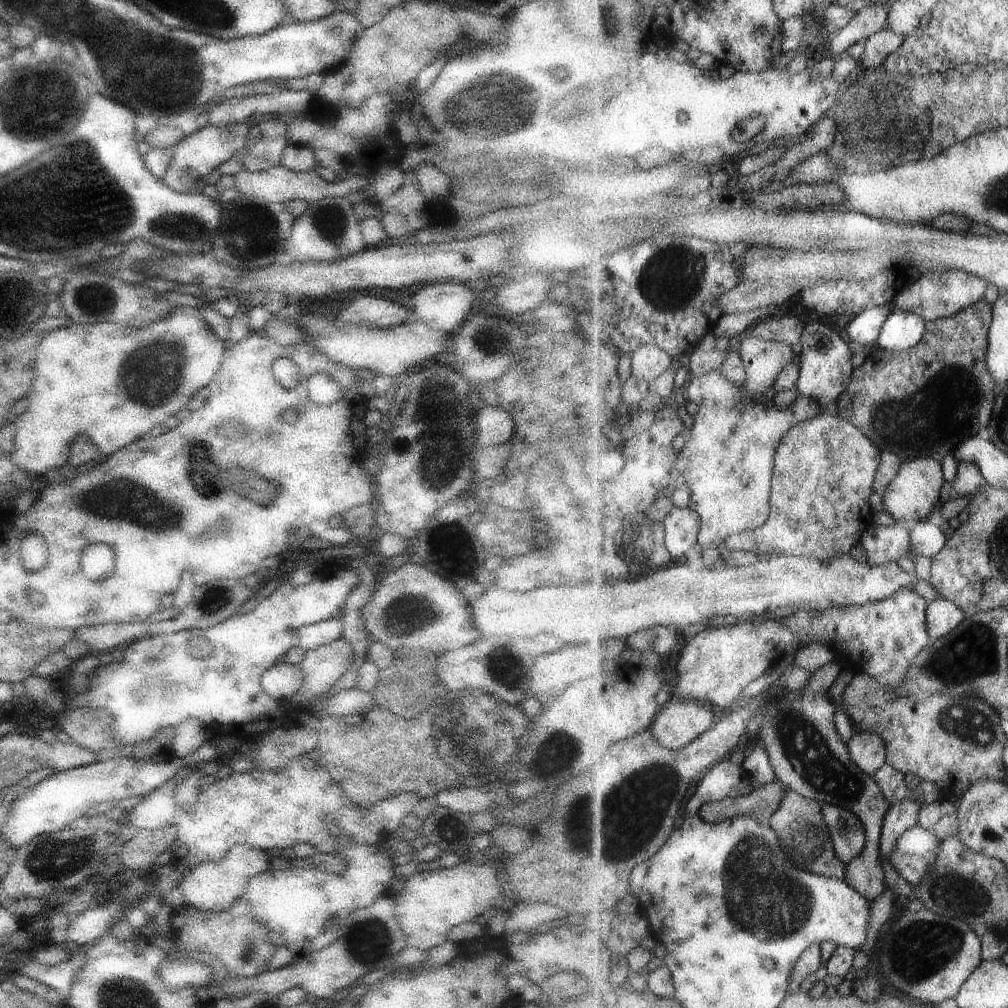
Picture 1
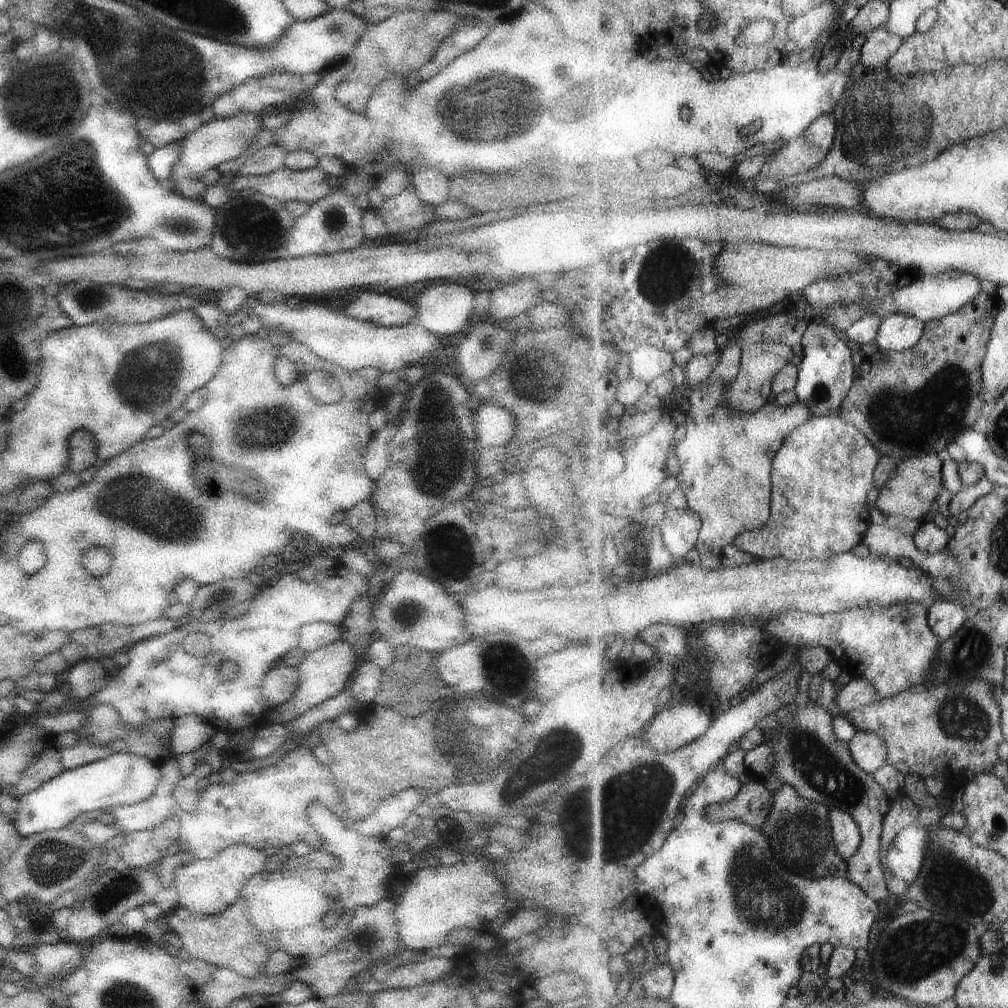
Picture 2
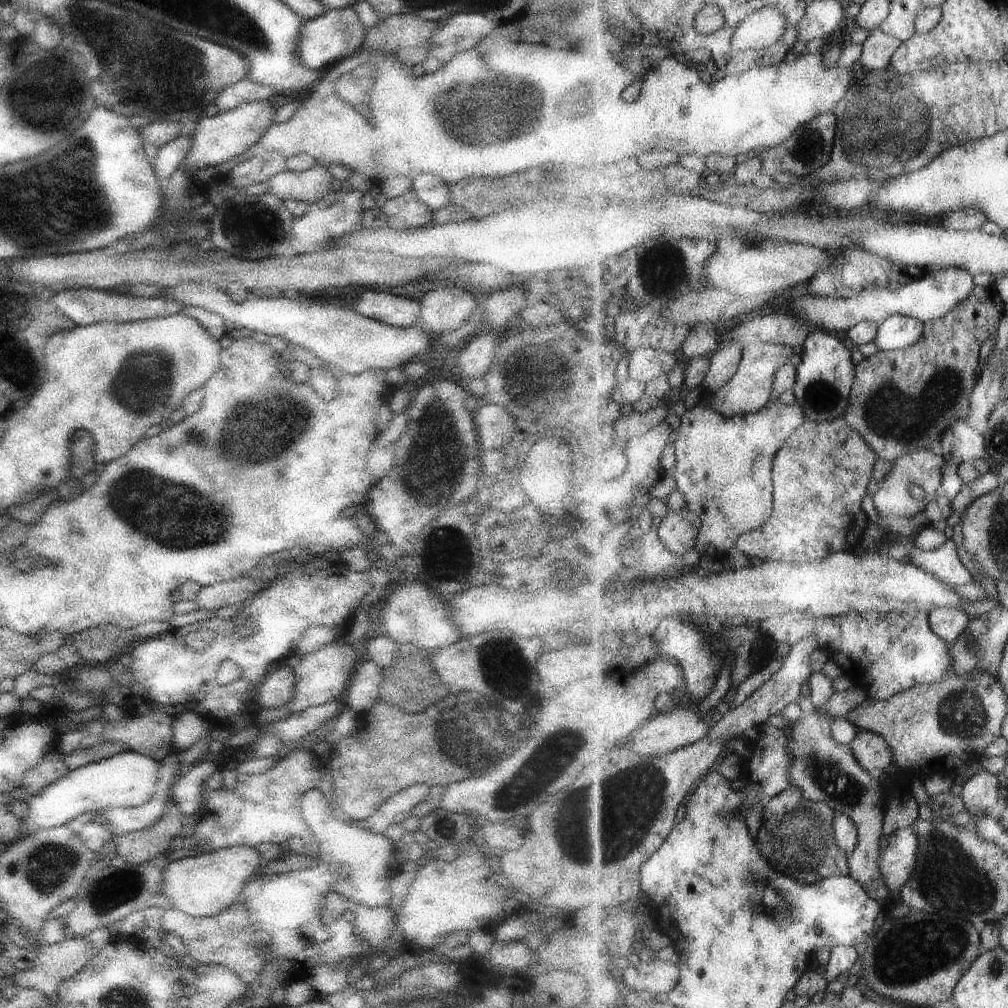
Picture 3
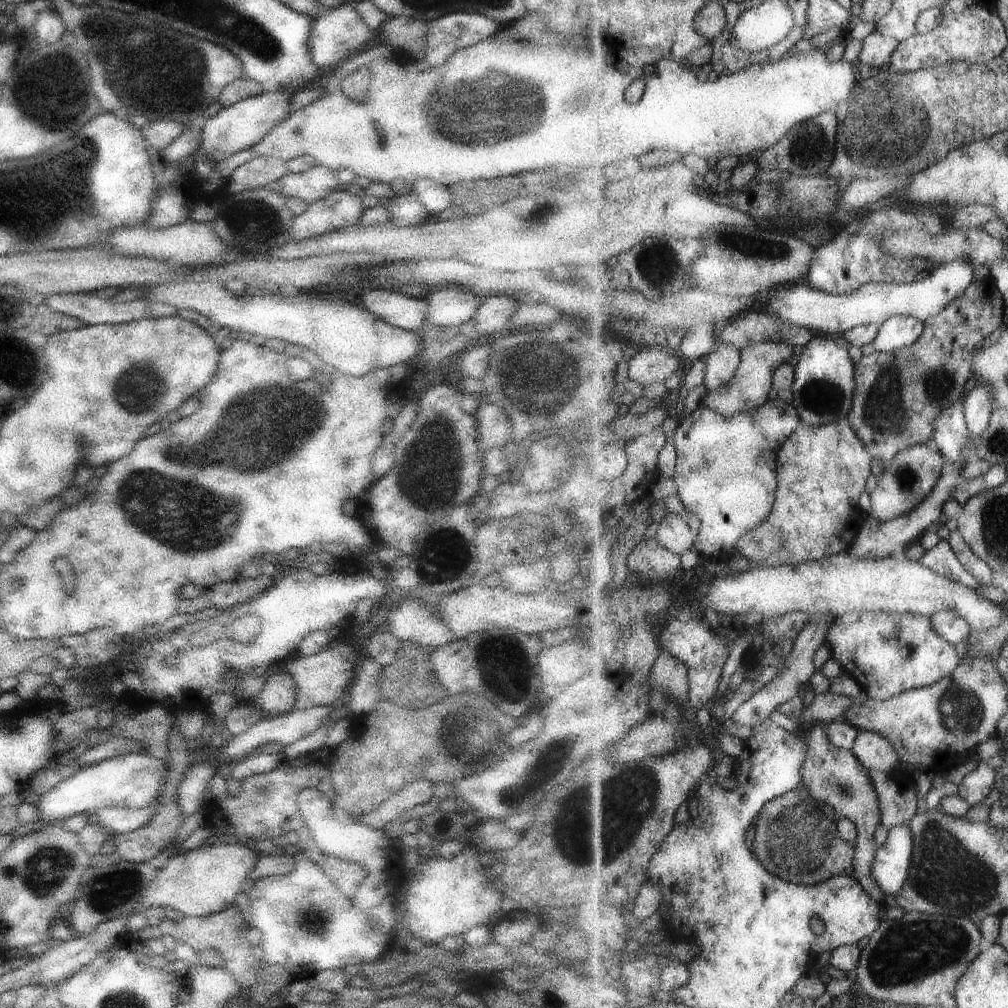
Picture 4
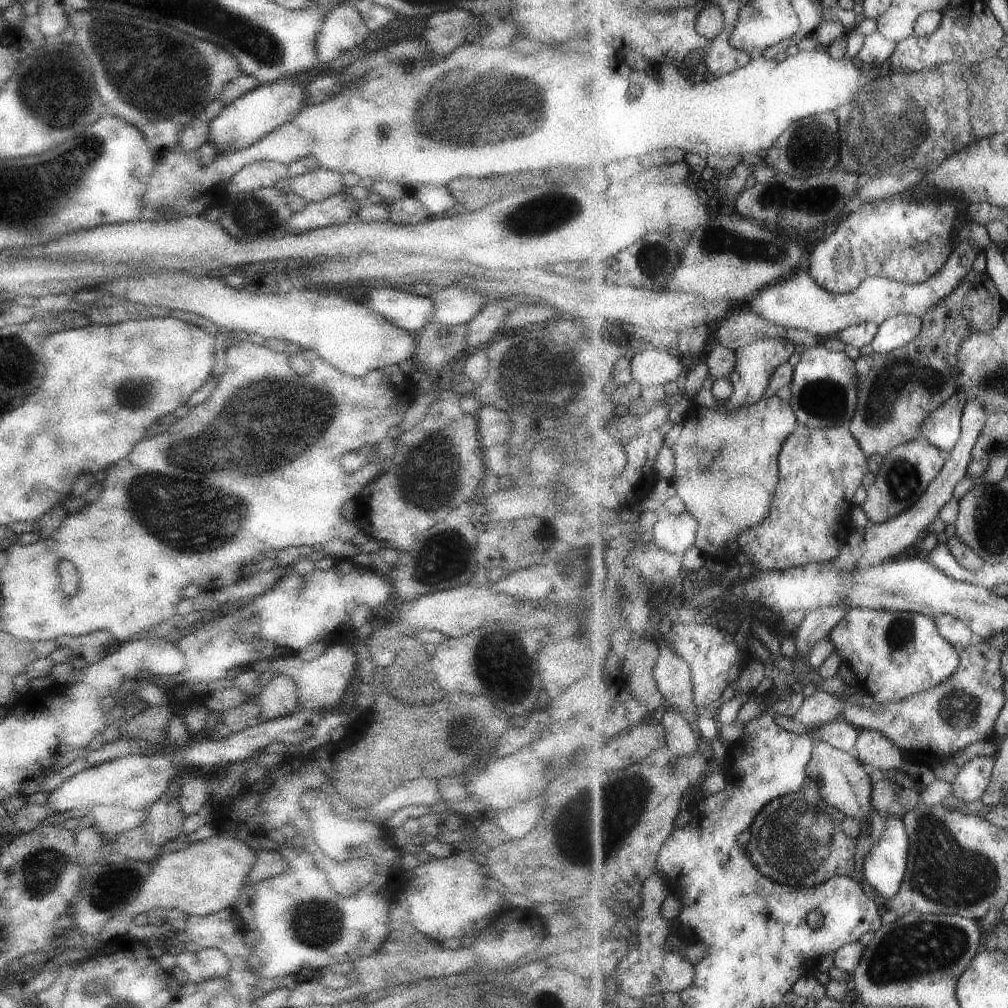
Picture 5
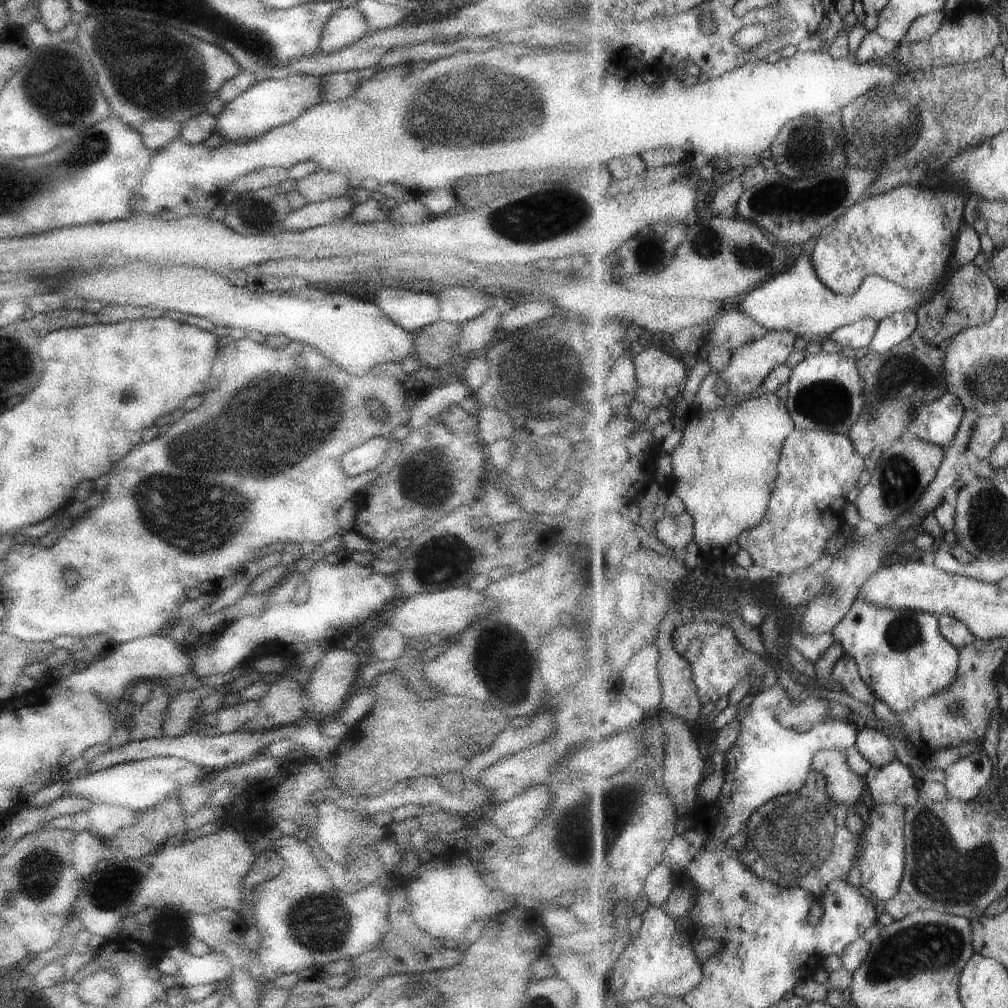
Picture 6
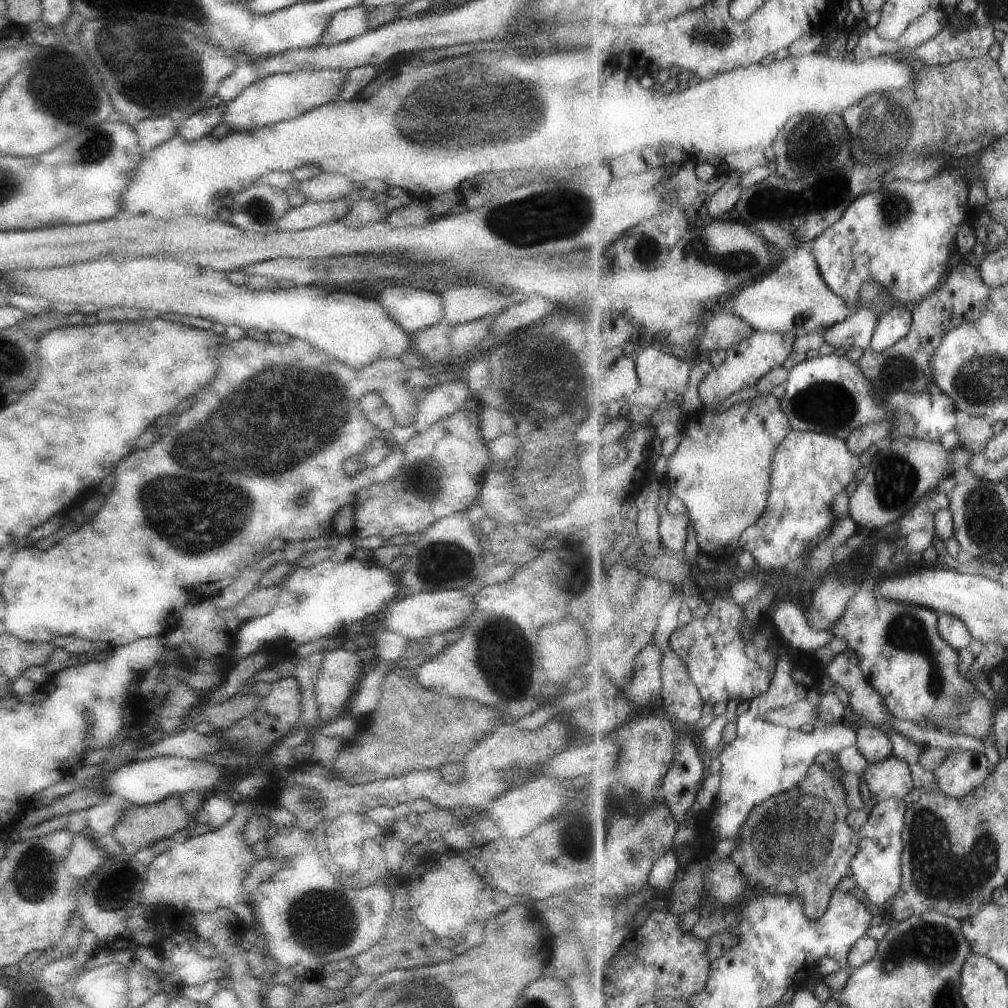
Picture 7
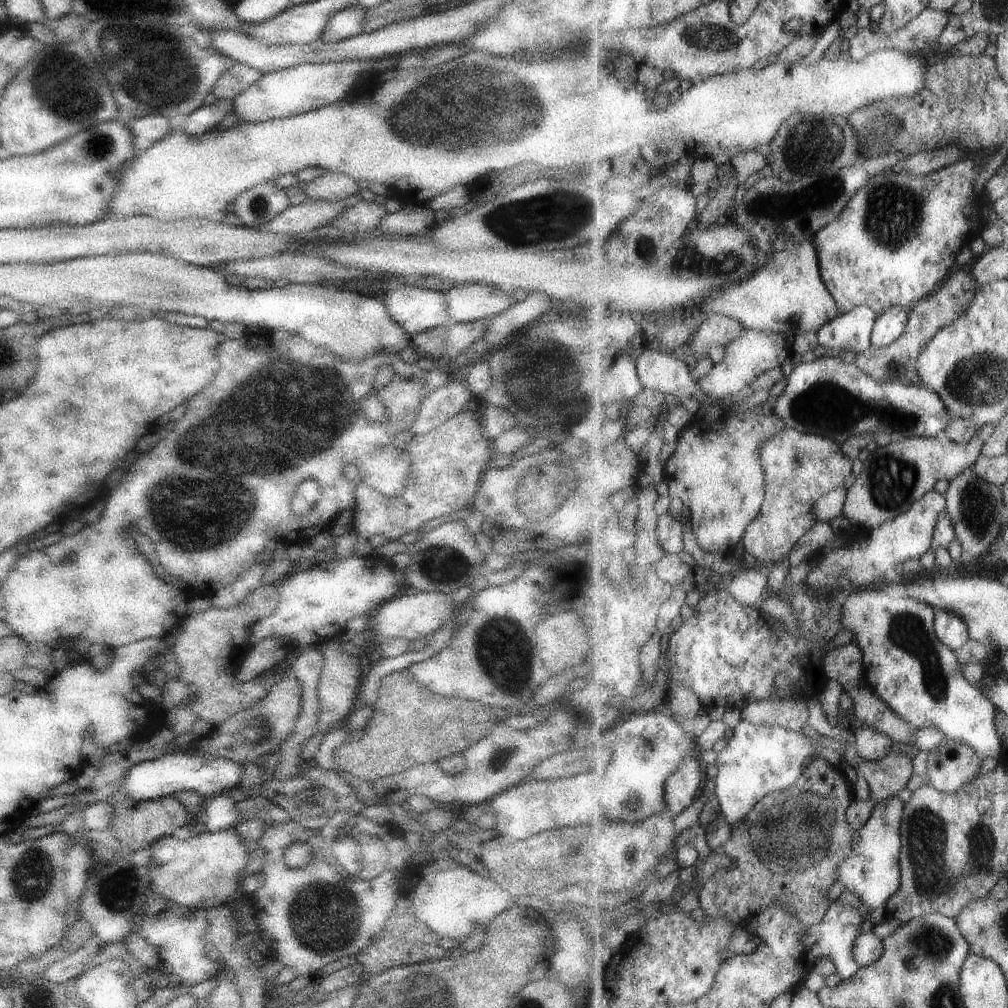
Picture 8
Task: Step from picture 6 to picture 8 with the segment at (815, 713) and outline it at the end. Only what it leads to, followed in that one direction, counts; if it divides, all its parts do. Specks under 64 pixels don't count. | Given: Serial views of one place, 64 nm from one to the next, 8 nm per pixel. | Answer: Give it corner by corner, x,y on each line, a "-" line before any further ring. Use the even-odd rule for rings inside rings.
766,699
738,710
738,717
750,724
782,727
800,733
809,720
809,706
791,699

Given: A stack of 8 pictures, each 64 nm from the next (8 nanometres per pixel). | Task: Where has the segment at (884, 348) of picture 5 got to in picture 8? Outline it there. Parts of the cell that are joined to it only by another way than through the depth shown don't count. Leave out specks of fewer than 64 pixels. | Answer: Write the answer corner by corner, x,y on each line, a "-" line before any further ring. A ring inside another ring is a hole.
893,305
879,315
872,332
872,344
886,347
899,340
908,327
910,310

